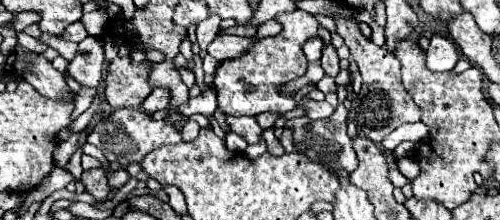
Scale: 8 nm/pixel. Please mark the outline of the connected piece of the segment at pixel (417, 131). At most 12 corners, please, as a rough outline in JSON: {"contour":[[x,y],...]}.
{"contour":[[409,123],[391,131],[383,141],[393,151],[403,141],[419,143],[427,137],[427,127]]}

